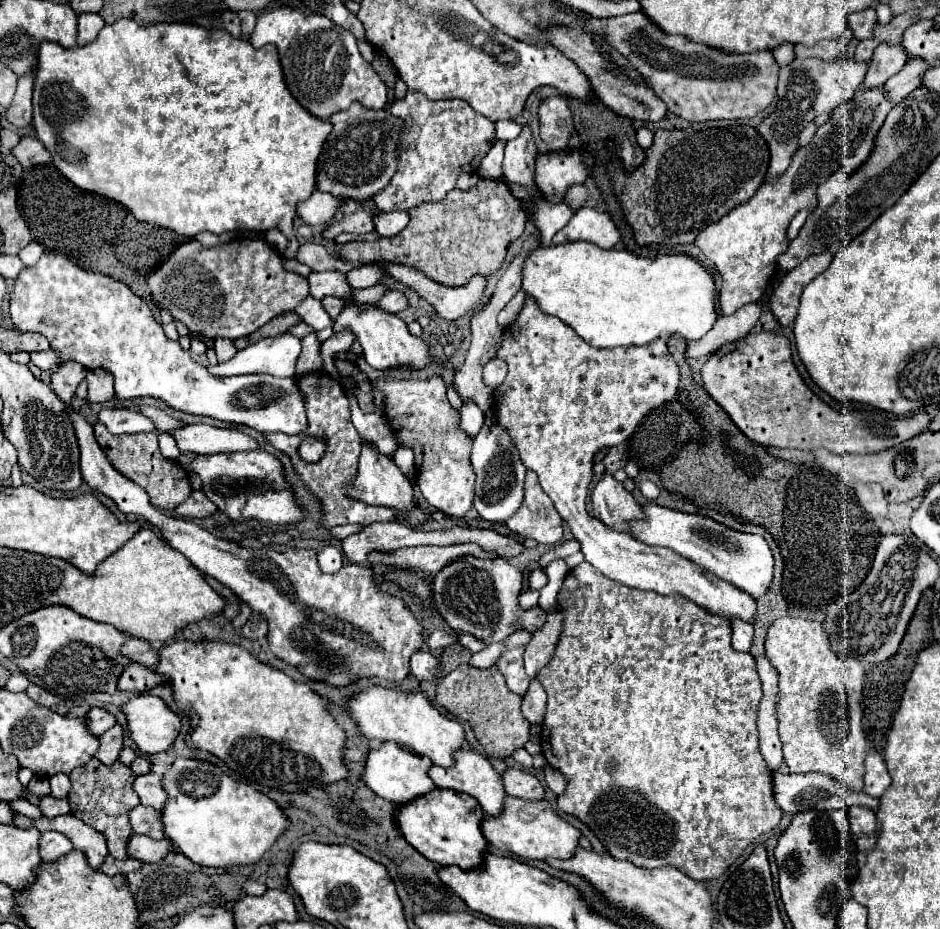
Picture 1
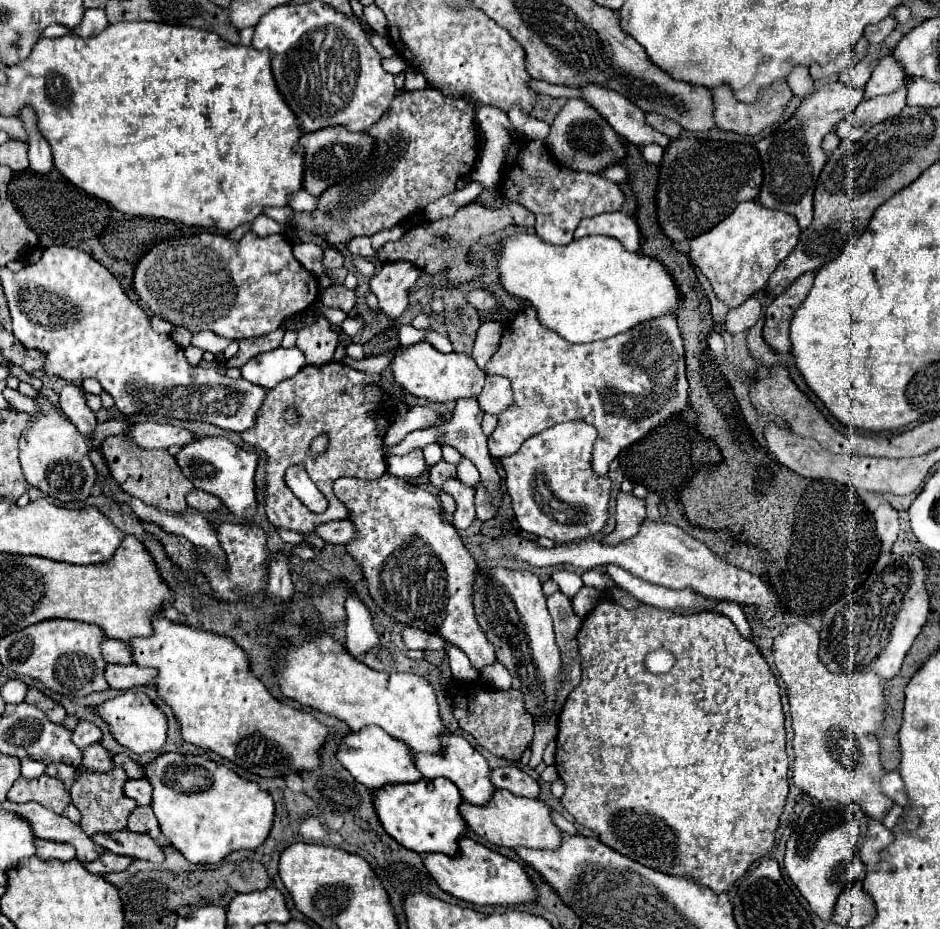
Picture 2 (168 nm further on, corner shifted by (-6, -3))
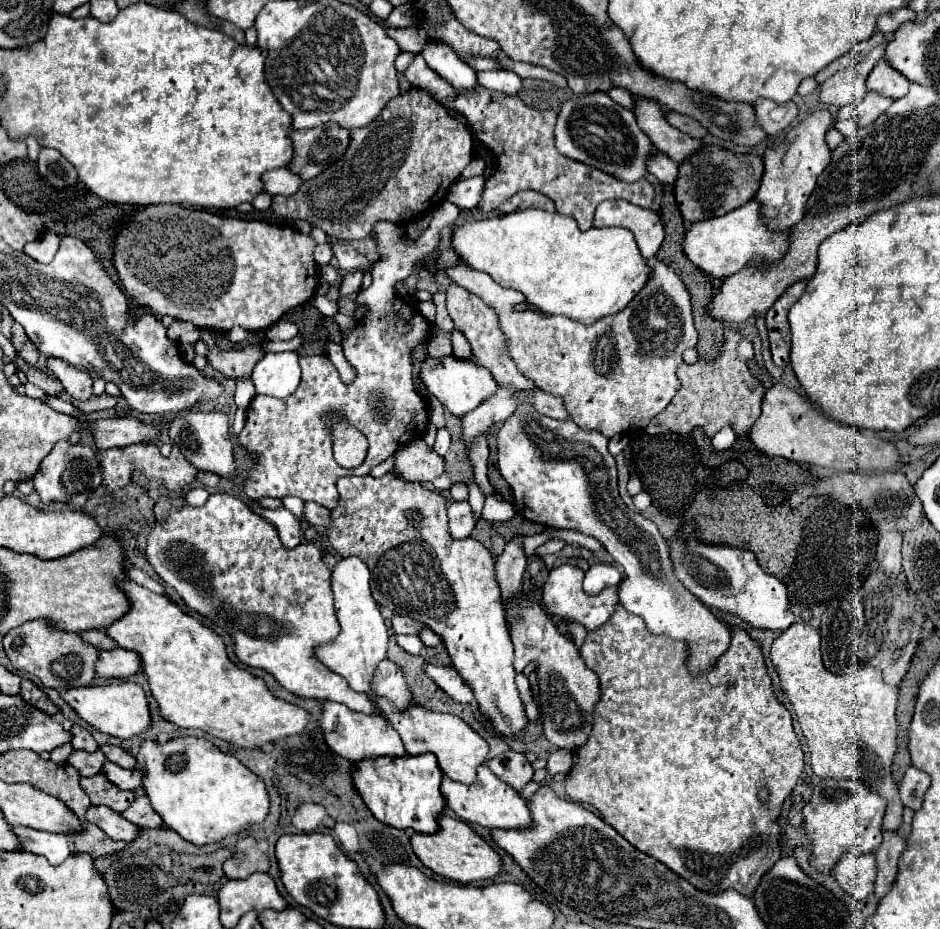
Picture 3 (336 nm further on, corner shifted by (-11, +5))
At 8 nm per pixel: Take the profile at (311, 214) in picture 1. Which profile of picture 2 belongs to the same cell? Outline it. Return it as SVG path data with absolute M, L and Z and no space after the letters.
M299 189L295 195L289 195L287 205L293 211L313 211L317 207L317 197L313 197L311 193L305 193L305 189Z

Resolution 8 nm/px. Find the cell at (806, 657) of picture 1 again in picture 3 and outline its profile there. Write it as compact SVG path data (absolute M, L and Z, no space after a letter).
M792 623L770 651L782 689L792 703L800 729L810 747L812 773L822 779L858 779L886 799L882 827L896 831L902 823L902 801L890 765L896 753L896 699L898 689L888 685L878 667L860 667L856 673L834 675L822 665L820 633L806 623Z

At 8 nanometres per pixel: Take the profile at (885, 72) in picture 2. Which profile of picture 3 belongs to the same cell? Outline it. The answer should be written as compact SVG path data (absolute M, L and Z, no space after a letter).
M878 61L876 67L870 71L866 87L872 91L878 91L884 97L892 97L892 99L900 99L908 93L908 79L898 73L894 67L890 67L888 61Z

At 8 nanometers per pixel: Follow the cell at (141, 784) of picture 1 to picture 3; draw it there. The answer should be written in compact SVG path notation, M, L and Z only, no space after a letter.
M106 761L106 763L104 763L104 773L106 773L106 777L108 777L114 785L118 785L120 789L132 789L132 791L134 791L134 789L142 787L142 775L138 773L138 769L128 771L128 769L122 769L122 767L118 767L118 765Z

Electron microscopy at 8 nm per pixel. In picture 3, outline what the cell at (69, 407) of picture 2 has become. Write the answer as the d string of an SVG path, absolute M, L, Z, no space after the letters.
M48 359L48 369L58 377L58 381L64 385L64 391L74 401L88 401L92 397L92 377L90 373L76 369L60 359Z

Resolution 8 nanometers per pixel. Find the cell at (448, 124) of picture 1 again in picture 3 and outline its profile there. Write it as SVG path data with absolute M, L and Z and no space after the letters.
M410 89L404 95L394 97L378 119L374 119L370 125L354 129L352 141L340 161L336 161L334 167L328 167L318 177L304 181L302 187L290 195L282 197L276 195L272 201L272 211L282 219L304 219L316 227L320 227L328 239L364 239L366 233L372 231L372 225L376 221L408 221L420 213L436 209L450 189L450 183L454 183L462 169L472 159L472 135L464 123L462 117L450 115L448 109L434 101L426 91L422 89Z

